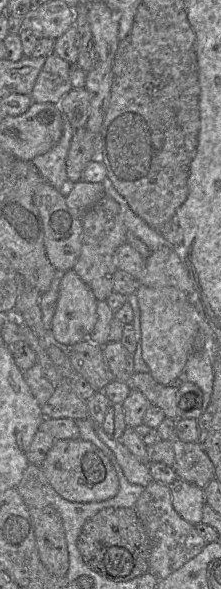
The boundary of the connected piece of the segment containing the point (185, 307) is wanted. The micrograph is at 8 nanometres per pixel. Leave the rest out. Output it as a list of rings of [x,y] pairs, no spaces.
[[[138,285],[135,292],[140,310],[140,329],[142,338],[142,358],[149,367],[149,373],[160,384],[173,385],[184,371],[190,354],[194,351],[194,342],[198,335],[198,314],[188,297],[174,287],[150,288]]]

